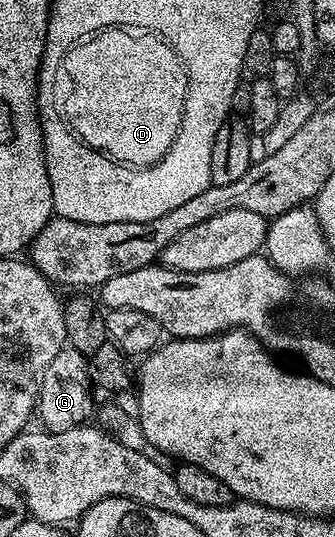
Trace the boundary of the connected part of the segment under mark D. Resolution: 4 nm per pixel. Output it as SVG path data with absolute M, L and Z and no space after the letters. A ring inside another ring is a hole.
M107 27L106 30L97 32L80 43L75 44L77 51L74 51L69 59L66 59L64 66L65 80L70 83L70 88L74 90L73 95L65 98L65 108L60 113L65 119L67 127L78 136L82 142L93 147L95 151L101 151L103 155L113 159L116 163L121 163L127 167L150 167L154 163L159 163L168 153L168 149L172 149L172 141L176 141L178 130L182 124L184 117L184 105L186 104L186 94L188 93L188 85L190 80L186 77L186 66L183 65L182 59L175 51L170 48L170 44L160 35L154 34L153 31L144 31L141 27ZM104 107L104 127L100 127L100 131L92 131L92 127L96 129L96 109Z

